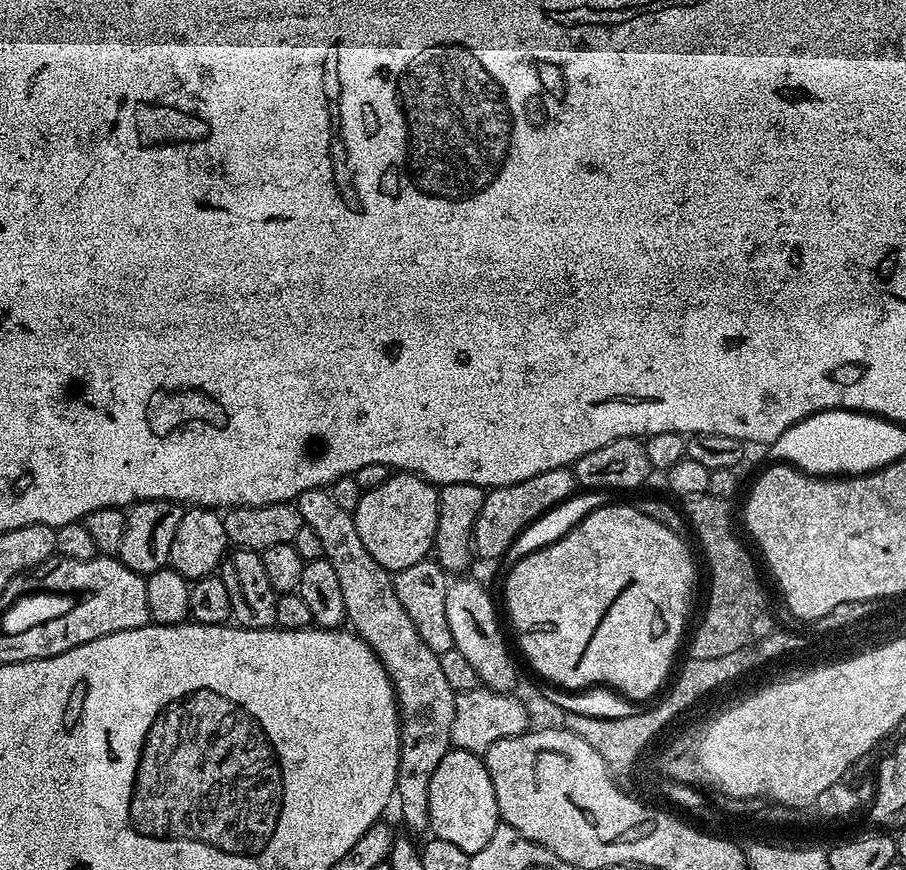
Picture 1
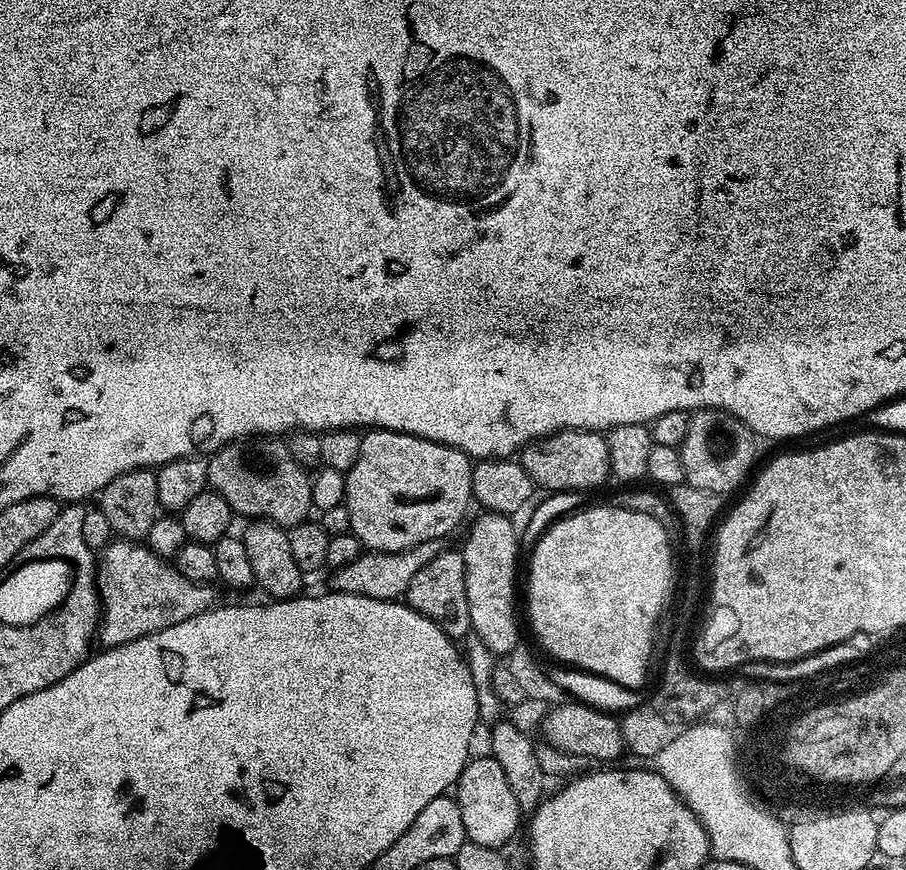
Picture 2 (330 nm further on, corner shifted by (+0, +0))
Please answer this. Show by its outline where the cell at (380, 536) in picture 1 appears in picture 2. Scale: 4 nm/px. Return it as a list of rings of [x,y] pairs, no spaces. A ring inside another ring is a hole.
[[[373,428],[365,431],[360,437],[361,450],[358,453],[358,460],[354,463],[344,478],[346,482],[346,494],[344,495],[344,502],[348,507],[350,514],[350,526],[352,527],[352,535],[359,538],[361,545],[365,549],[374,552],[401,552],[410,546],[418,546],[418,542],[430,542],[431,540],[438,540],[447,537],[447,532],[452,532],[456,528],[456,523],[463,518],[468,512],[468,504],[473,503],[472,498],[472,466],[473,461],[462,450],[451,448],[445,444],[439,444],[433,440],[427,440],[421,436],[411,436],[405,432],[391,432],[385,428]]]

